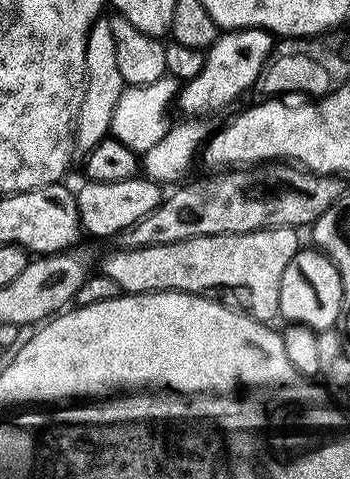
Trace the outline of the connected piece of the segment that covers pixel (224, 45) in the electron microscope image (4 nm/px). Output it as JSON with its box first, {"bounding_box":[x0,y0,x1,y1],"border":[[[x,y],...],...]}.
{"bounding_box":[179,28,275,118],"border":[[[242,28],[229,30],[210,48],[203,66],[203,74],[199,78],[188,81],[179,97],[179,108],[189,118],[212,118],[220,112],[237,104],[253,87],[262,83],[265,67],[273,57],[275,37],[272,32],[264,32],[261,28]]]}

